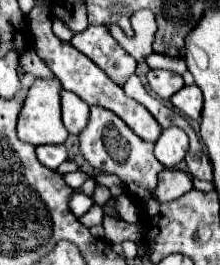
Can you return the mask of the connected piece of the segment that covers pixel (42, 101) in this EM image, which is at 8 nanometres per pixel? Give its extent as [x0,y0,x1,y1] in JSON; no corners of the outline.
[17,79,67,145]

